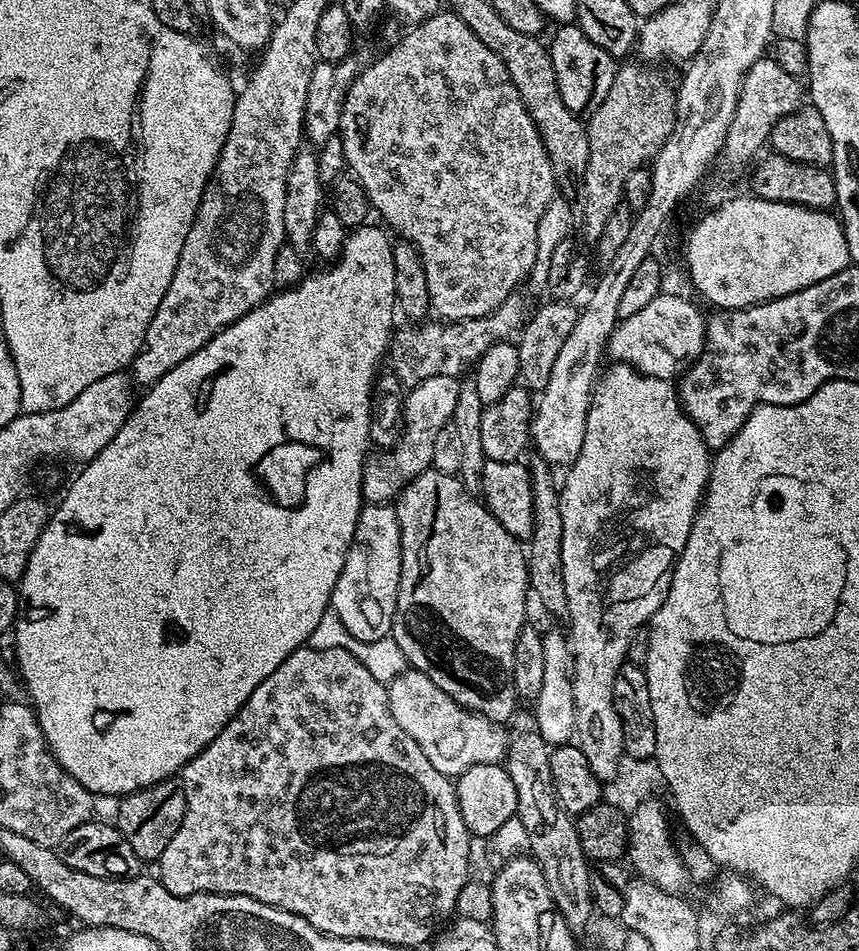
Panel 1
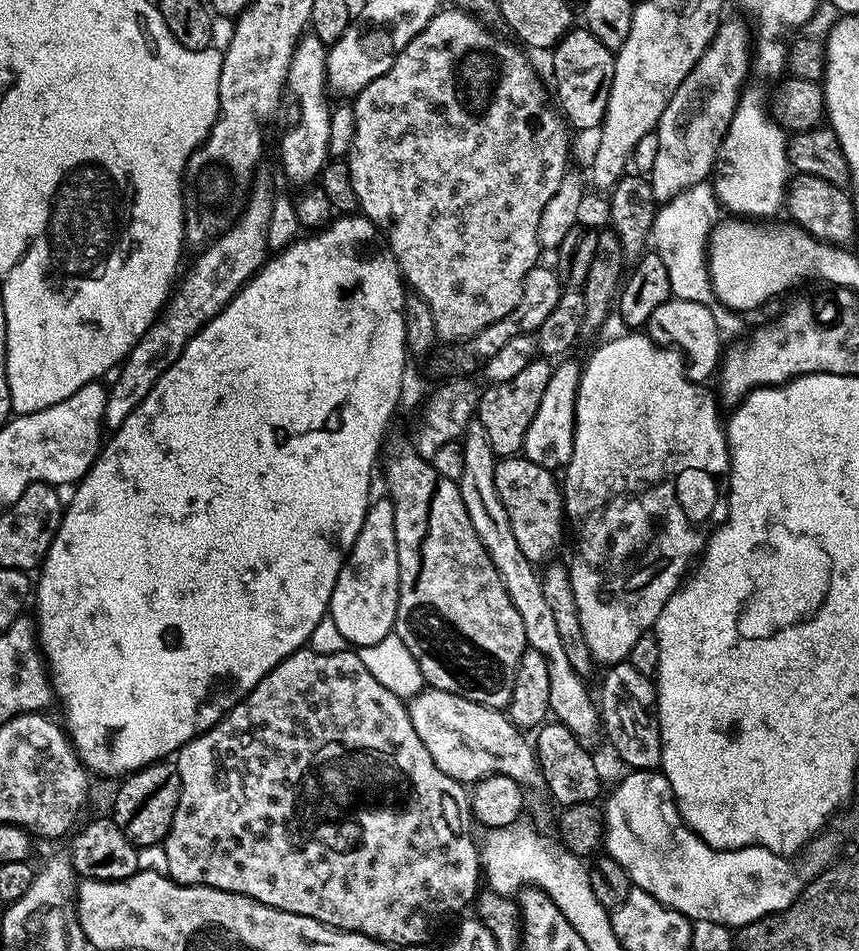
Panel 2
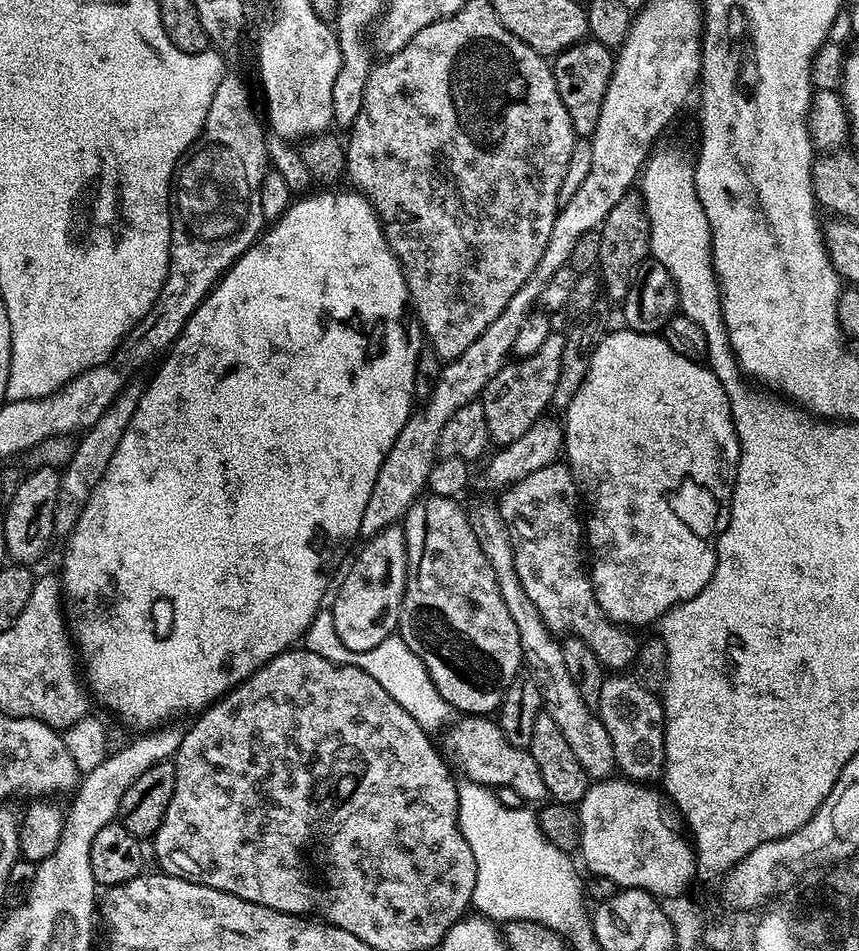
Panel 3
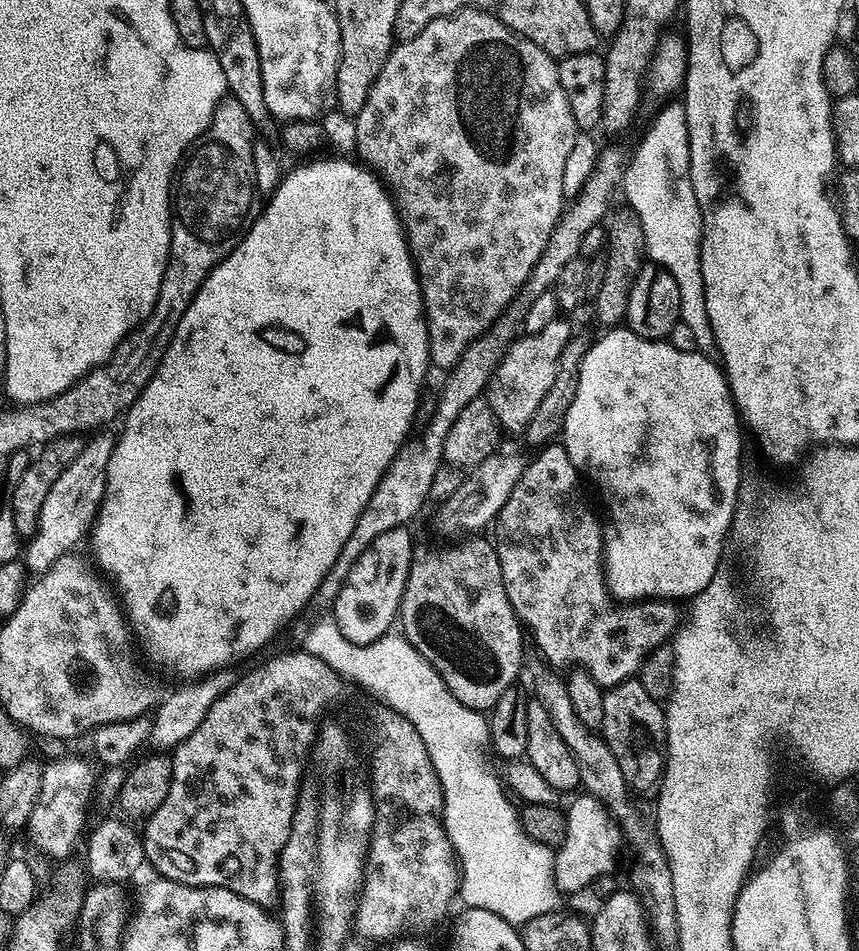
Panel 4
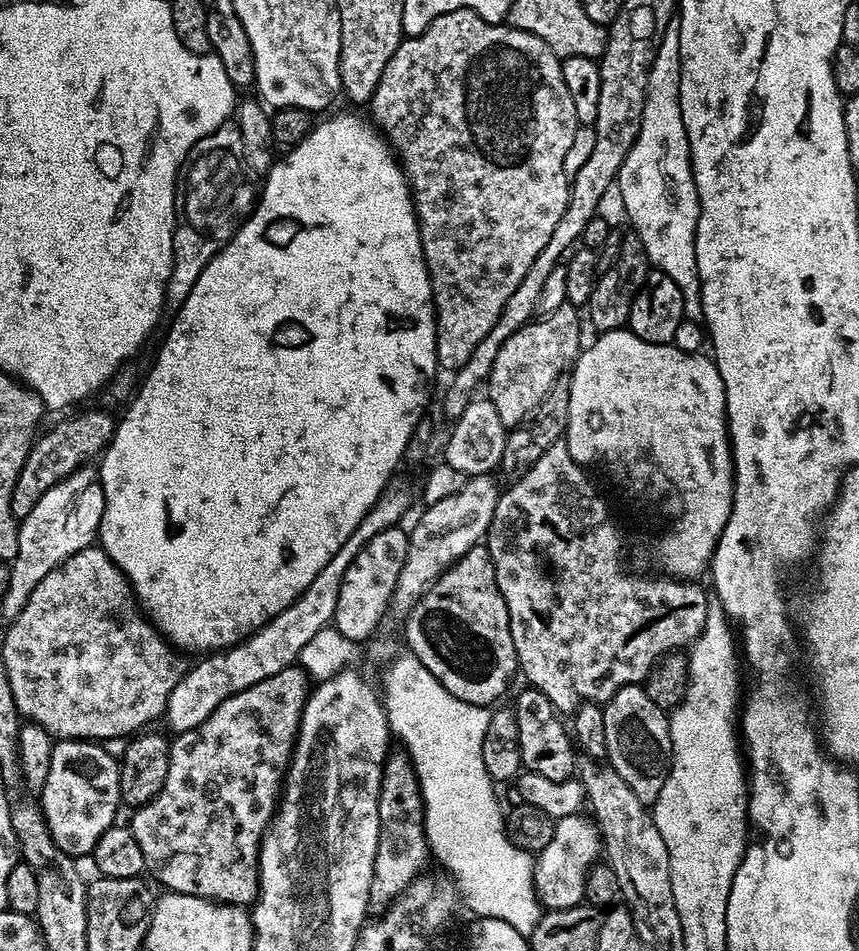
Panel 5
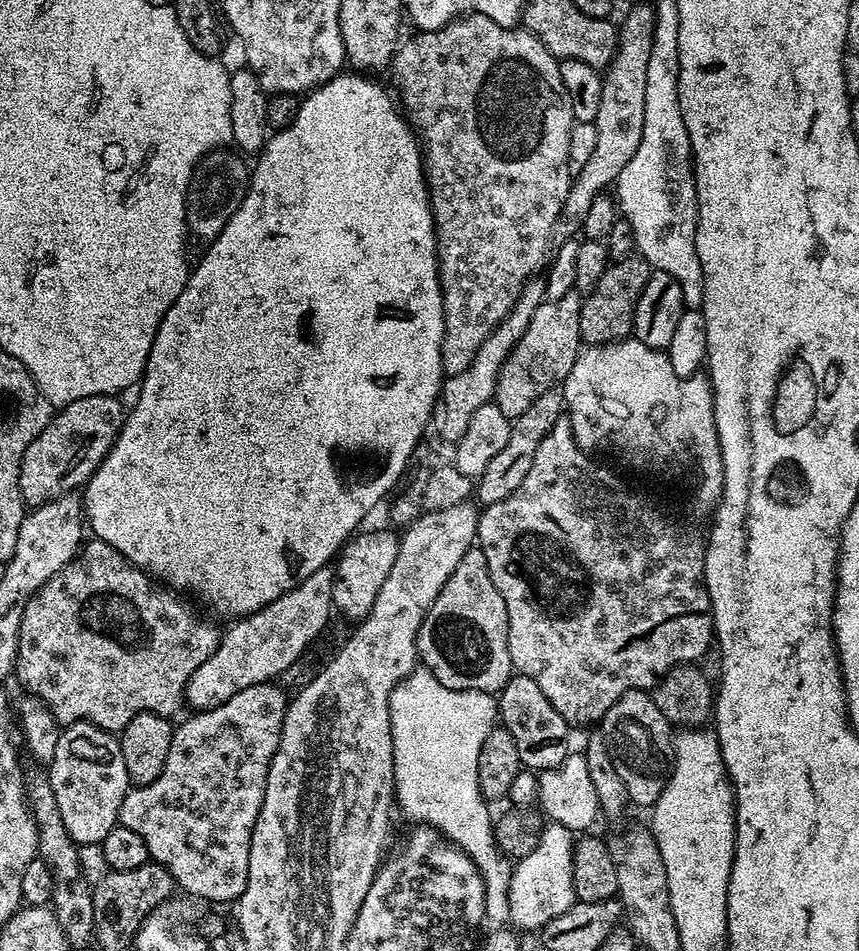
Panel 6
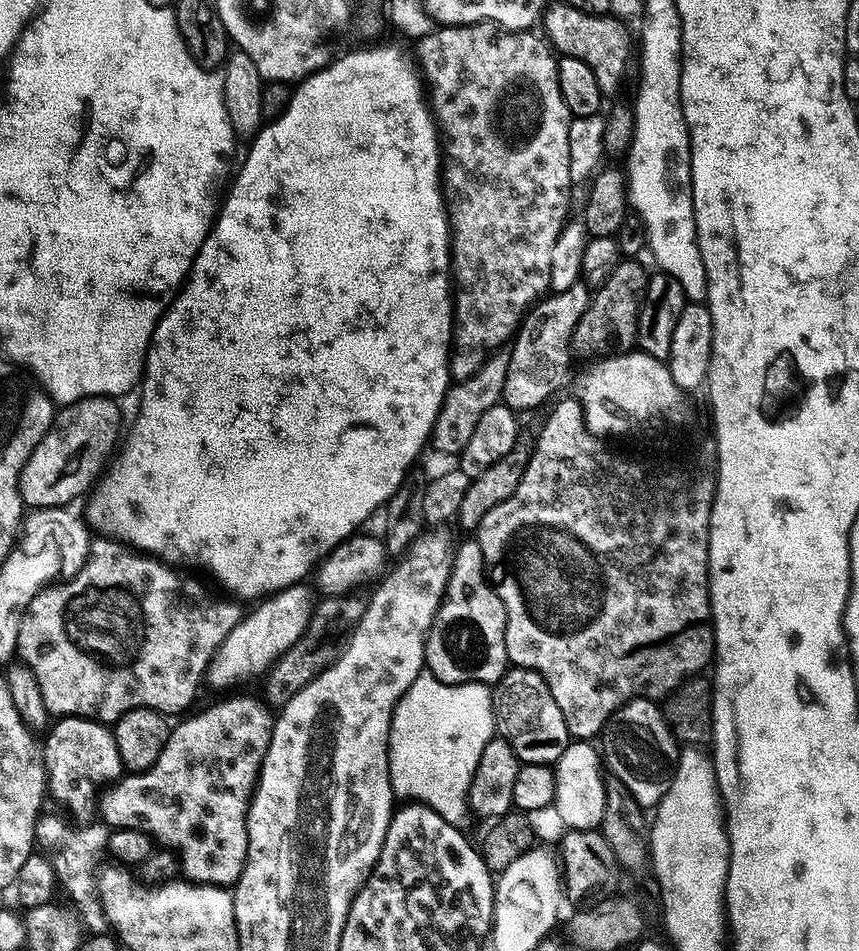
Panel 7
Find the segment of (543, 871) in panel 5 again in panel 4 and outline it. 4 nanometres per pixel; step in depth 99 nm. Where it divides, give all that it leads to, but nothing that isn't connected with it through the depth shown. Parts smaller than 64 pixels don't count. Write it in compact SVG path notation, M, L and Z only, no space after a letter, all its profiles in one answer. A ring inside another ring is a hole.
M580 794L572 805L567 805L566 838L555 849L556 885L561 893L580 892L600 876L615 873L616 859L620 856L622 829L611 812L593 796Z

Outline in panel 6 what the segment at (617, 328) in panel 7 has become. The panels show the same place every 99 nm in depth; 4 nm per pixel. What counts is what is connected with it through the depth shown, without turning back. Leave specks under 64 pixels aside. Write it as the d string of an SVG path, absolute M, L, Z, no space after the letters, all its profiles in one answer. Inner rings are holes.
M639 254L609 263L602 278L598 278L598 286L583 297L580 306L580 338L585 345L613 344L616 340L627 340L632 336L634 310L653 271L652 265Z

